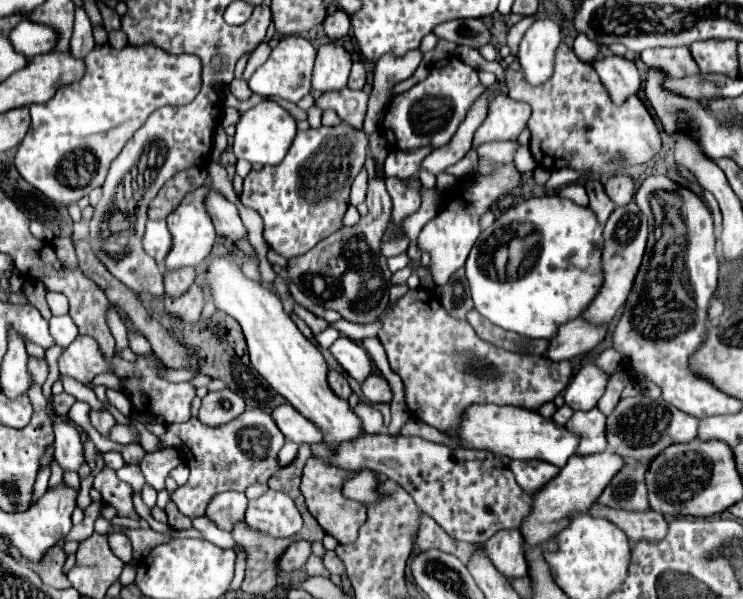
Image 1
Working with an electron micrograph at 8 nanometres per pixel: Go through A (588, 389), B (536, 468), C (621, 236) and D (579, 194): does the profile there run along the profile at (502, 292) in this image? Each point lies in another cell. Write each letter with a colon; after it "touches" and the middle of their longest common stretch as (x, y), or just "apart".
A: apart
B: apart
C: touches (603, 271)
D: touches (571, 199)

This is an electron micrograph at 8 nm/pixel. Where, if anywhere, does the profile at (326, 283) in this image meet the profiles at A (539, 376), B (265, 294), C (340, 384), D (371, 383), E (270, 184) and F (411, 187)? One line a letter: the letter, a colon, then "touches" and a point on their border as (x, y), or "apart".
A: touches (382, 311)
B: apart
C: apart
D: apart
E: touches (316, 244)
F: touches (390, 198)

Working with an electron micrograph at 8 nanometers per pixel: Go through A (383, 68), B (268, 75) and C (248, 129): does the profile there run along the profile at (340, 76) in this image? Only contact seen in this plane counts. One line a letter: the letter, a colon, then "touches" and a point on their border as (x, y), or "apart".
A: apart
B: touches (313, 67)
C: apart

